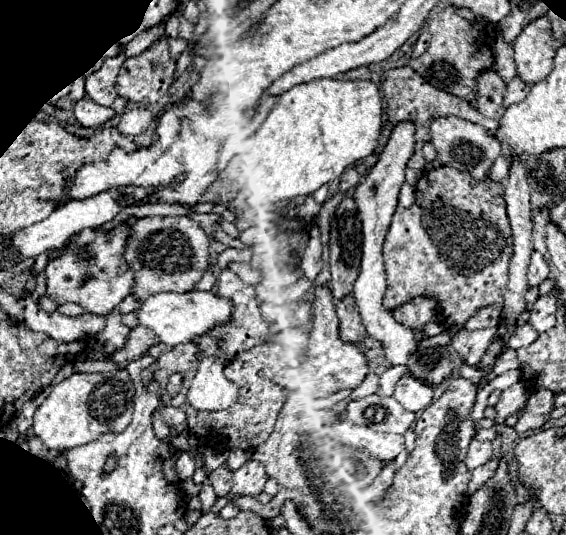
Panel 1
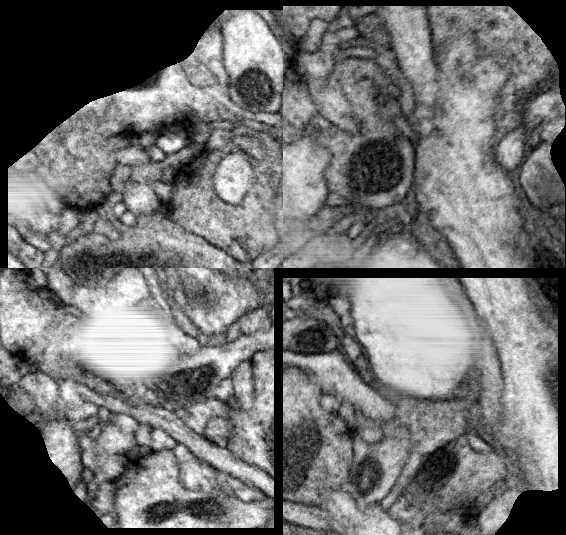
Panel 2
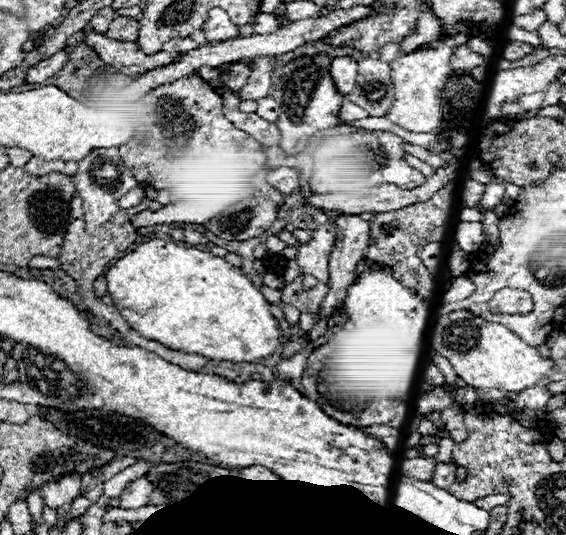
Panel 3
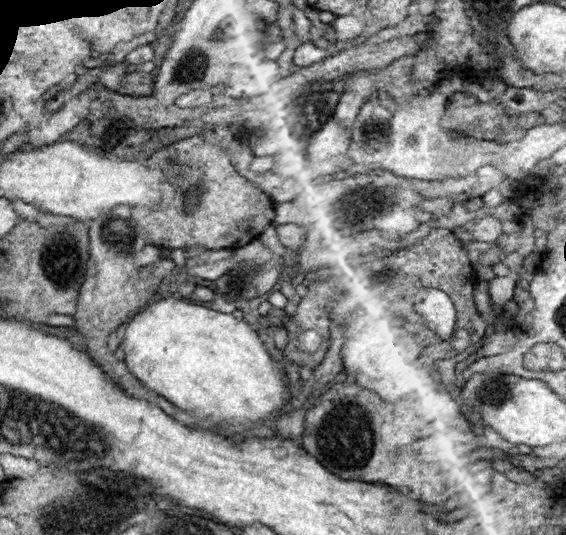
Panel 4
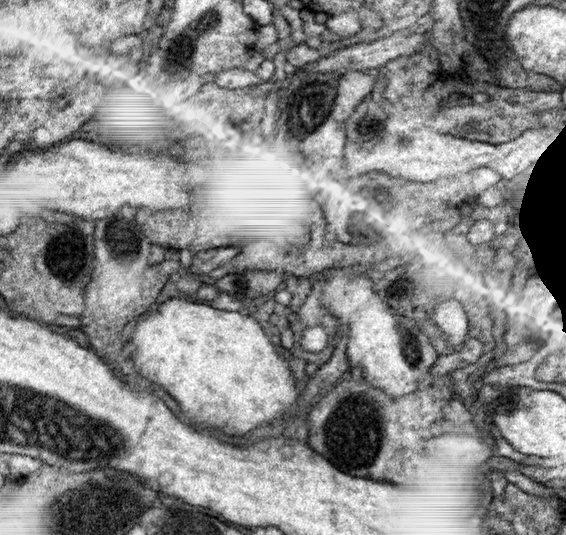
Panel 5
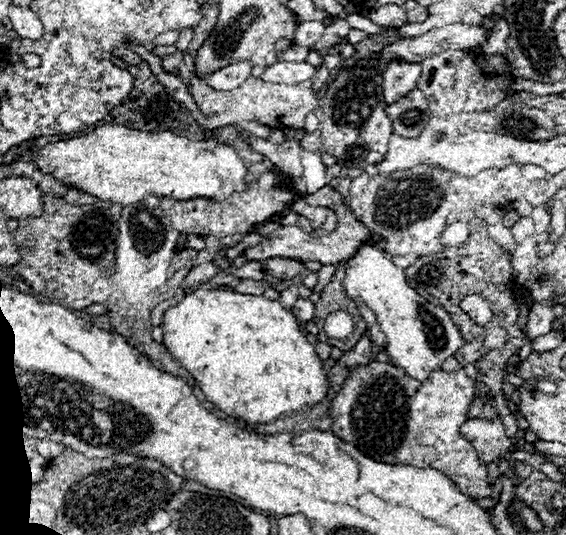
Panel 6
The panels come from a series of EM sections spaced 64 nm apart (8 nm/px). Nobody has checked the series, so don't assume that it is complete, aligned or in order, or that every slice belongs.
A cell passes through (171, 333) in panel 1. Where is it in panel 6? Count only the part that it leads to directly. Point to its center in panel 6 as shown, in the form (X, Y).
(420, 338)

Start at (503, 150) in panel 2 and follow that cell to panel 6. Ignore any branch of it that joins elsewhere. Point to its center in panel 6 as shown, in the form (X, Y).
(294, 531)

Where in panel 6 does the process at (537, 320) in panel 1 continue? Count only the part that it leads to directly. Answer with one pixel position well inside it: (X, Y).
(281, 73)

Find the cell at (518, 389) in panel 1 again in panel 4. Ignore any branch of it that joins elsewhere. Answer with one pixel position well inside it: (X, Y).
(301, 24)

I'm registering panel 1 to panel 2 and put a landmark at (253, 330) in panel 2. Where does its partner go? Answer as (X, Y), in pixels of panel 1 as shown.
(359, 318)

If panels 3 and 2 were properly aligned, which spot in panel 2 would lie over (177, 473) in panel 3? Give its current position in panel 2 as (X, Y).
(550, 209)

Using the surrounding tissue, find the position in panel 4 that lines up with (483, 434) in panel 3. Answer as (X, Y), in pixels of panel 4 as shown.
(507, 488)

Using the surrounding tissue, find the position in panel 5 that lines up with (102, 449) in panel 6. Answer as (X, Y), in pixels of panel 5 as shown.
(78, 464)

